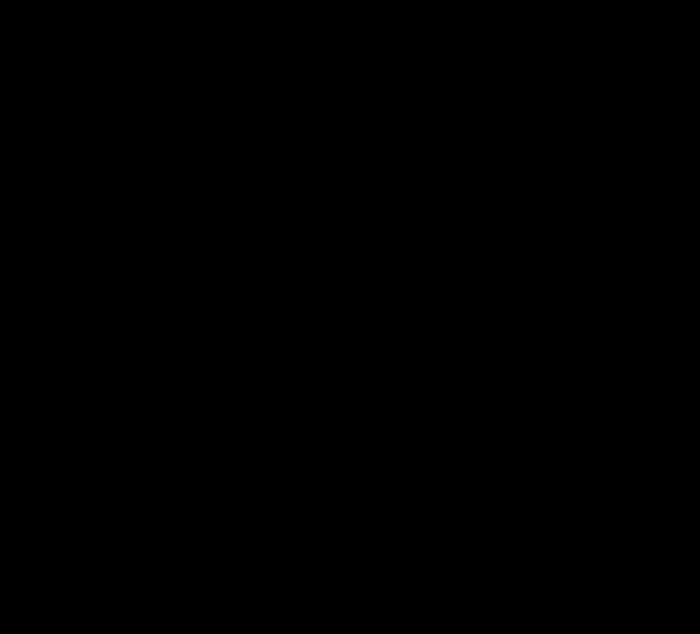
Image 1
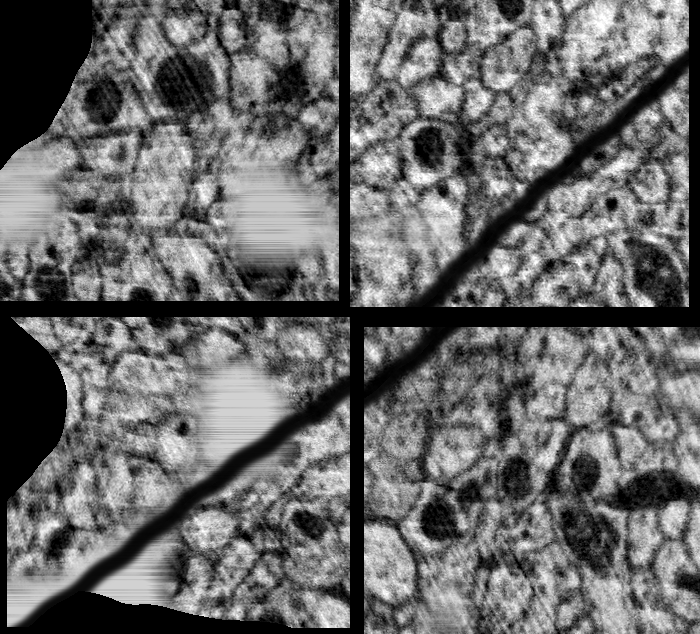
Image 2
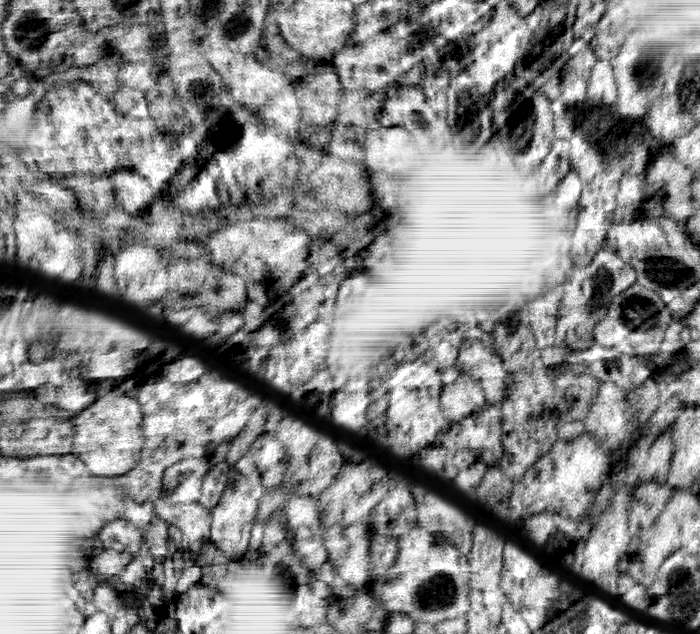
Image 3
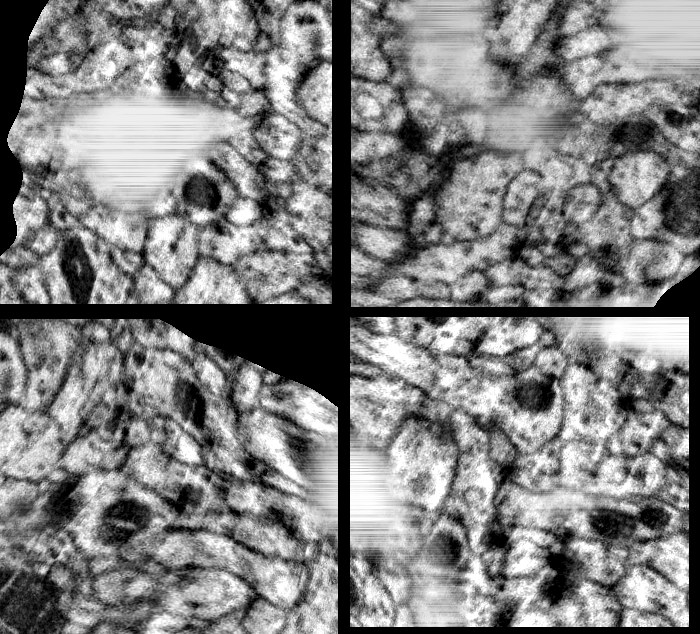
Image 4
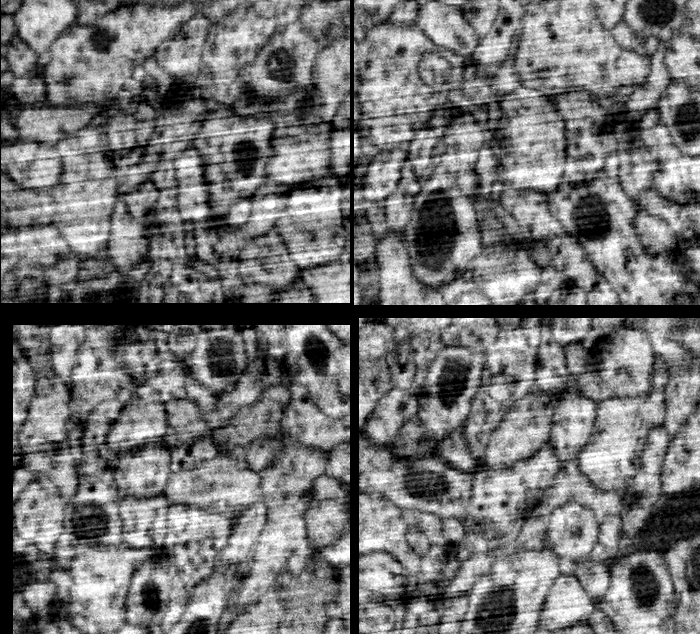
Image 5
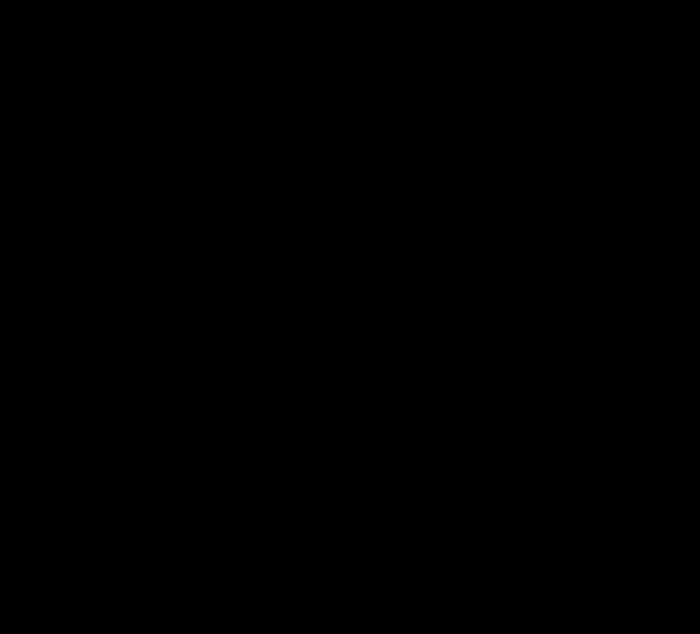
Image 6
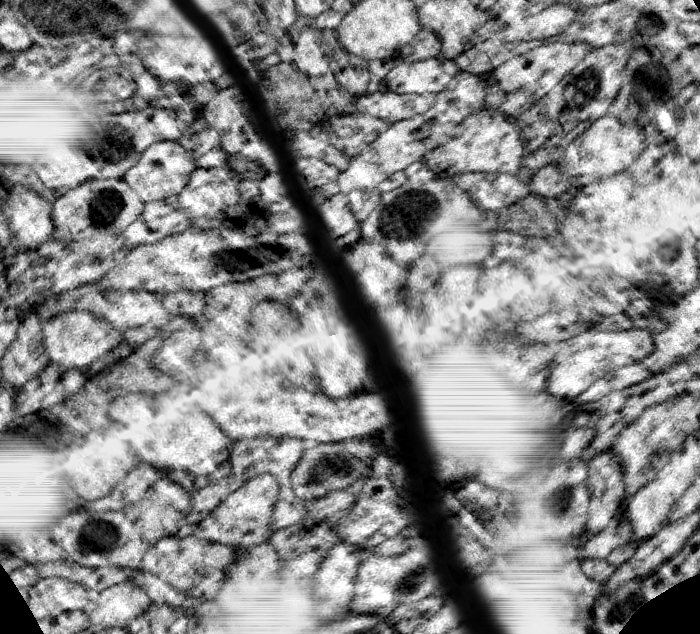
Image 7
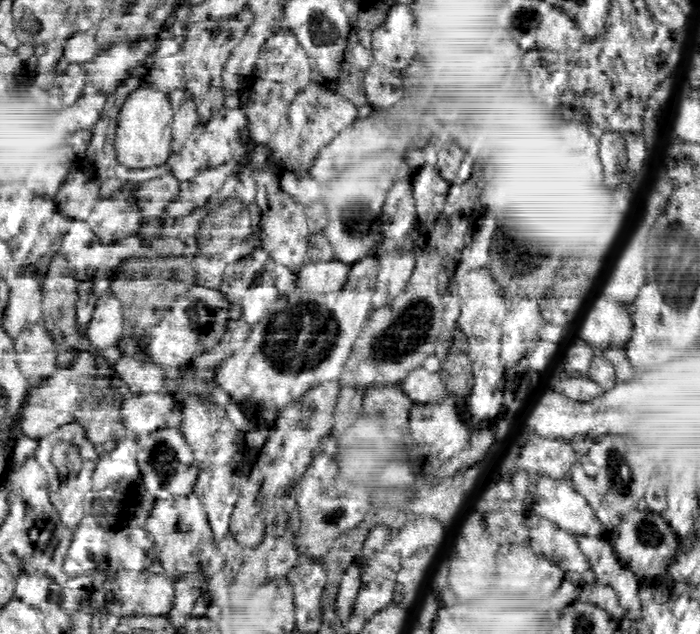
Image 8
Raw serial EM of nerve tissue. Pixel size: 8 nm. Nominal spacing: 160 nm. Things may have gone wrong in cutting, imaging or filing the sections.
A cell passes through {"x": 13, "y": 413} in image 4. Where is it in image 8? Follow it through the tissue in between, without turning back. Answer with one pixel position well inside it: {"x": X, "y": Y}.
{"x": 144, "y": 123}

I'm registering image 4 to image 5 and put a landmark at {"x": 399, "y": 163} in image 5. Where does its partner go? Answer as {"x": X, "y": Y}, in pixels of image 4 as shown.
{"x": 511, "y": 341}

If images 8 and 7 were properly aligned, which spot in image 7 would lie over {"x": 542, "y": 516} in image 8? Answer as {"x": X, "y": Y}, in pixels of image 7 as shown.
{"x": 303, "y": 555}

